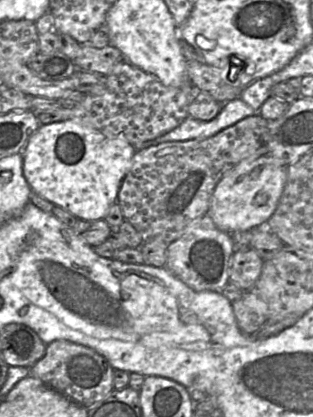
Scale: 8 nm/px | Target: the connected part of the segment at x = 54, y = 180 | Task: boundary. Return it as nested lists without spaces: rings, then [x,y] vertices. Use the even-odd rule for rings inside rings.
[[[65,120],[41,125],[29,138],[23,155],[23,175],[31,190],[55,206],[84,221],[103,220],[111,205],[117,202],[121,183],[132,166],[137,149],[126,139],[108,137],[100,130]]]

